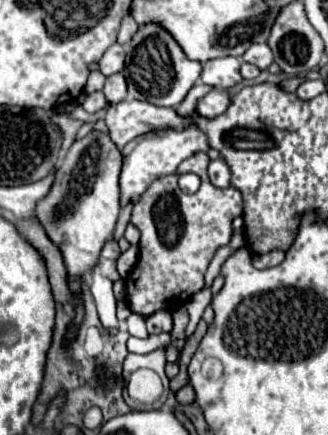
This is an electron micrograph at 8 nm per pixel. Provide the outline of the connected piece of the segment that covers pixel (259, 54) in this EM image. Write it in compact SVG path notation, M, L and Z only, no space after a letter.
M257 43L257 45L251 45L243 55L241 59L245 63L253 63L257 65L259 69L267 69L271 63L273 63L273 53L271 49L267 47L267 43Z

